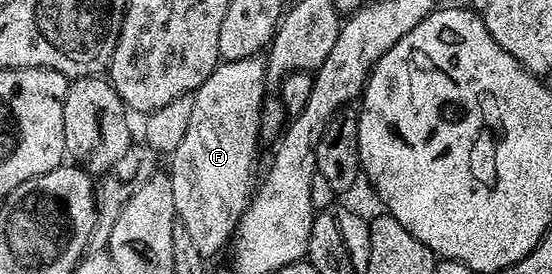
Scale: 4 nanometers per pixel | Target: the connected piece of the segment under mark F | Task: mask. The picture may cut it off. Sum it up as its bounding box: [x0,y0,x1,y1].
[167,55,267,258]

